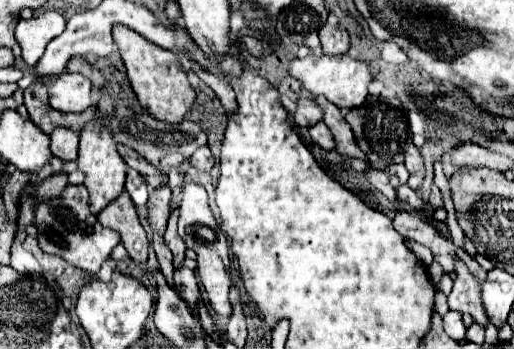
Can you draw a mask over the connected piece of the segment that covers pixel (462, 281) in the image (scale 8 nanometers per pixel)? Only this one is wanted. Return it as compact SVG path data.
M455 262L457 264L457 278L453 282L453 294L449 302L451 310L457 310L461 314L469 314L477 324L487 326L489 318L485 314L485 306L481 302L481 286L479 282L469 274L467 266L463 262Z

